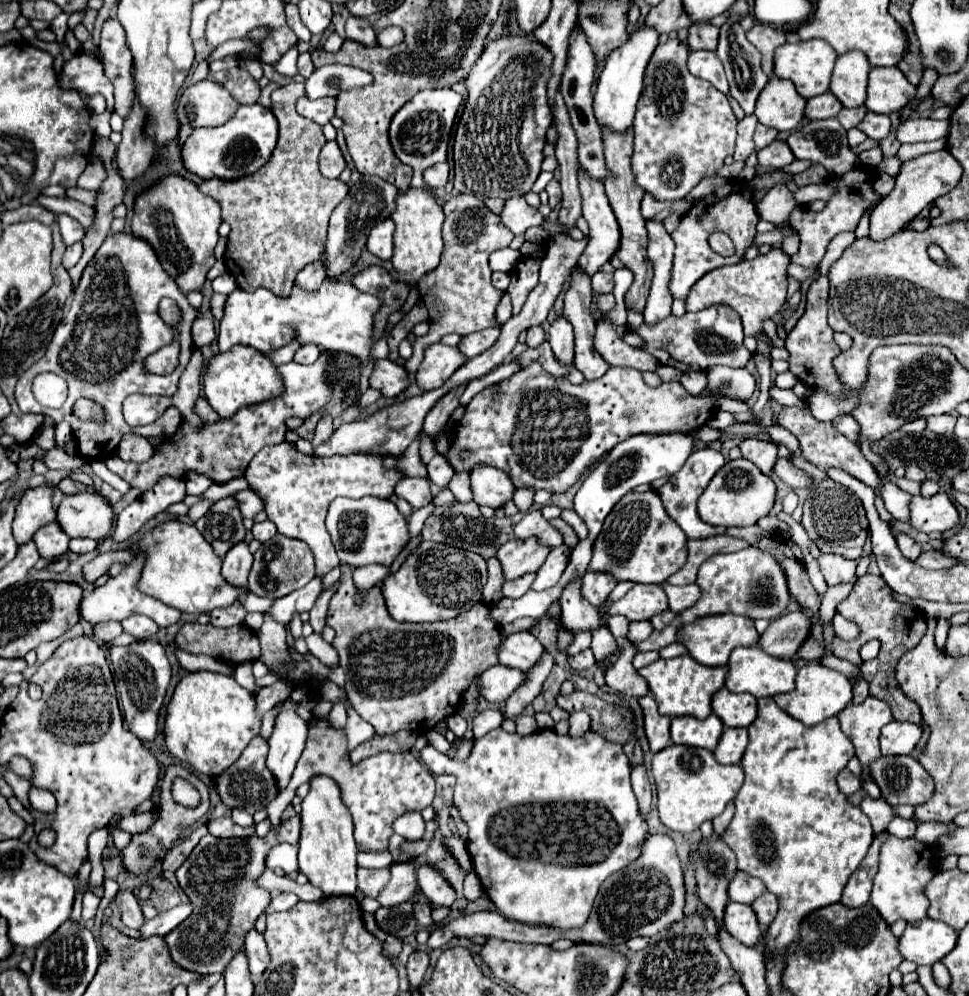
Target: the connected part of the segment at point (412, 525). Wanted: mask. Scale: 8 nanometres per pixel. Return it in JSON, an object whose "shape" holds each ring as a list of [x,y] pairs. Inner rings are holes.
{"shape":[[[429,504],[413,512],[412,516],[408,519],[408,529],[411,539],[417,537],[421,533],[426,519],[432,514],[435,508],[433,504]]]}

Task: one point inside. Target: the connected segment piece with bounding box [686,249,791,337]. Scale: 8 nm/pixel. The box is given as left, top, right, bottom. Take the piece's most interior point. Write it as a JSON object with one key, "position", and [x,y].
{"position":[757,290]}

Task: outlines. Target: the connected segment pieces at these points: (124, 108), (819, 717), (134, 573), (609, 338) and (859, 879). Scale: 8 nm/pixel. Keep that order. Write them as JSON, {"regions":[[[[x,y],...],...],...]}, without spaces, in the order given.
{"regions":[[[[107,19],[103,25],[99,57],[105,65],[105,75],[113,79],[115,85],[115,111],[125,117],[133,101],[133,57],[129,55],[129,47],[125,43],[125,29],[117,19]]],[[[809,663],[809,665],[801,667],[797,671],[797,681],[795,683],[797,685],[795,685],[795,689],[791,693],[777,695],[773,699],[785,713],[789,713],[793,719],[799,719],[801,723],[805,723],[809,727],[817,725],[817,723],[823,723],[825,719],[837,715],[853,699],[853,691],[851,691],[849,679],[845,675],[833,671],[833,669],[827,669],[821,663]]],[[[139,551],[137,559],[131,565],[127,565],[117,577],[109,579],[105,585],[95,587],[91,593],[83,595],[83,599],[79,603],[79,613],[89,625],[99,625],[99,623],[107,623],[107,621],[123,621],[131,615],[145,615],[145,617],[151,617],[163,629],[163,627],[169,627],[181,619],[181,613],[177,609],[171,609],[169,605],[165,605],[165,603],[161,603],[161,601],[157,601],[137,589],[137,581],[141,577],[145,559],[147,559],[145,553]]],[[[603,317],[597,321],[595,349],[609,361],[609,365],[627,365],[627,367],[635,367],[639,371],[655,371],[659,365],[657,359],[653,359],[643,349],[629,347],[617,335],[615,327],[603,321]]],[[[883,831],[881,835],[875,835],[861,867],[857,867],[857,871],[849,877],[849,883],[845,885],[845,891],[841,897],[841,903],[845,907],[855,909],[855,907],[861,907],[869,901],[873,879],[877,873],[877,863],[879,863],[879,849],[881,849],[881,843],[885,841],[885,835],[887,835],[887,831]]]]}

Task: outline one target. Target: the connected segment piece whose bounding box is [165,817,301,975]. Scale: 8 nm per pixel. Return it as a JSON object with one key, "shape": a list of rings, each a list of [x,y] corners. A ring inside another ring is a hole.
{"shape":[[[293,817],[283,821],[279,833],[269,831],[267,837],[253,835],[245,839],[217,839],[213,835],[205,835],[197,843],[193,853],[175,873],[181,889],[193,901],[195,909],[185,923],[165,935],[173,963],[199,975],[225,971],[233,955],[243,949],[247,931],[253,929],[255,919],[265,913],[271,901],[269,891],[255,885],[255,879],[265,871],[269,849],[275,843],[295,845],[299,841],[299,827],[299,817]]]}

